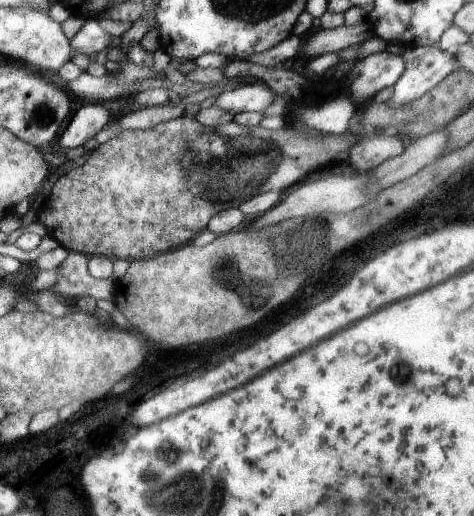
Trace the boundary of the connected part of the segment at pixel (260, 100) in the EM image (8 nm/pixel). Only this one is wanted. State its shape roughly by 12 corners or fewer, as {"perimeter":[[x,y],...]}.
{"perimeter":[[263,83],[217,95],[213,105],[230,115],[260,111],[275,92]]}

